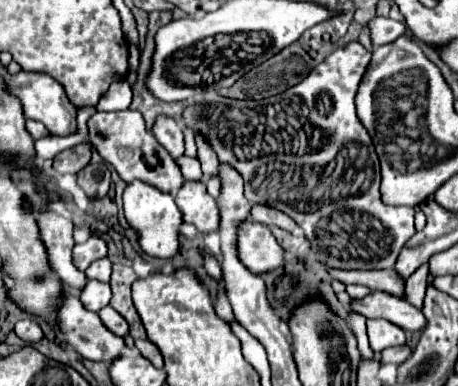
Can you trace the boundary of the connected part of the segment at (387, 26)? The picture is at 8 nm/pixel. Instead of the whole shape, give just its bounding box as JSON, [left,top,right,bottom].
[366,17,404,48]

